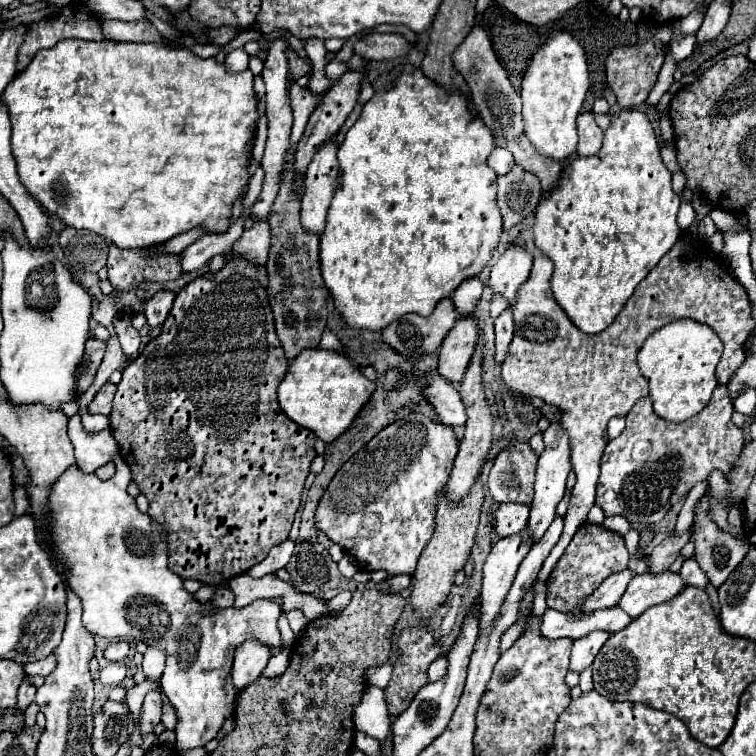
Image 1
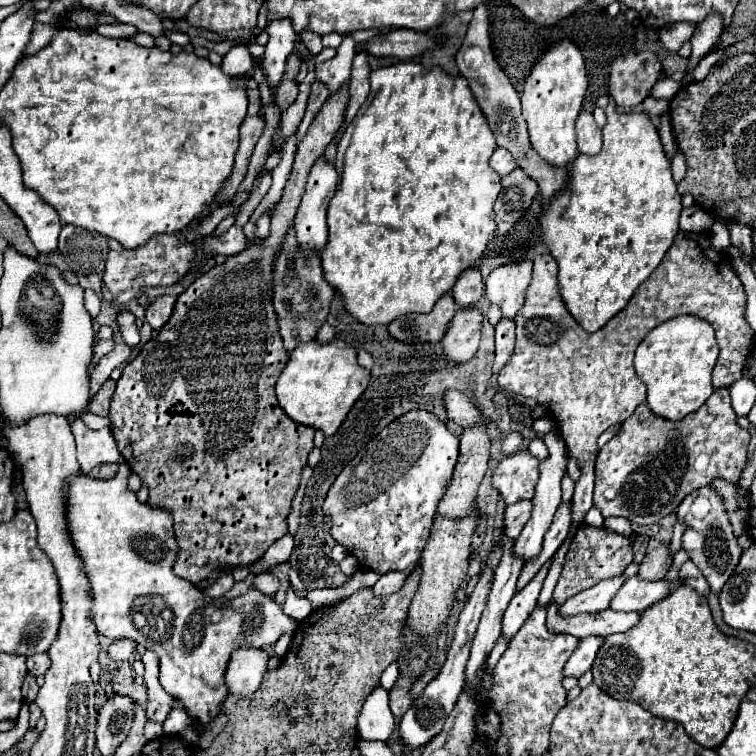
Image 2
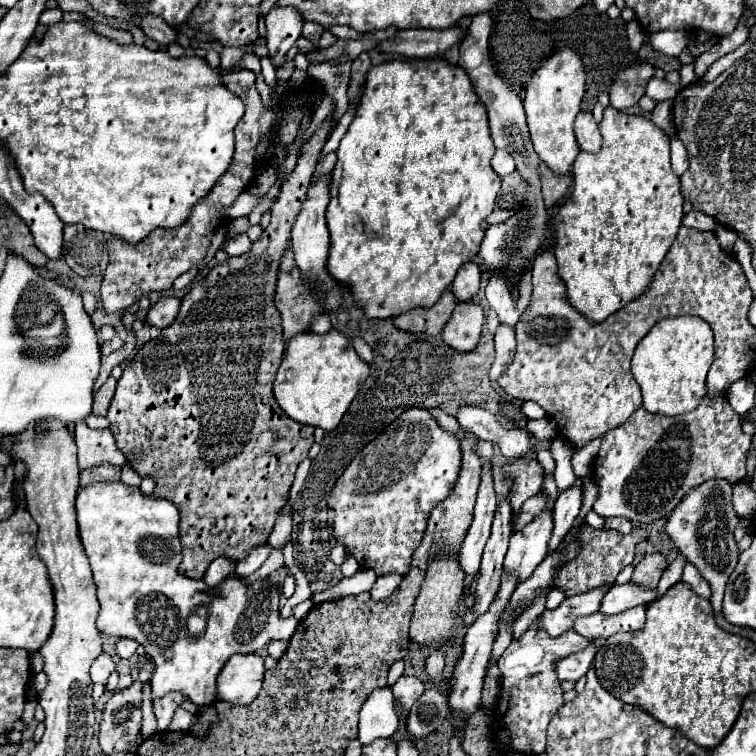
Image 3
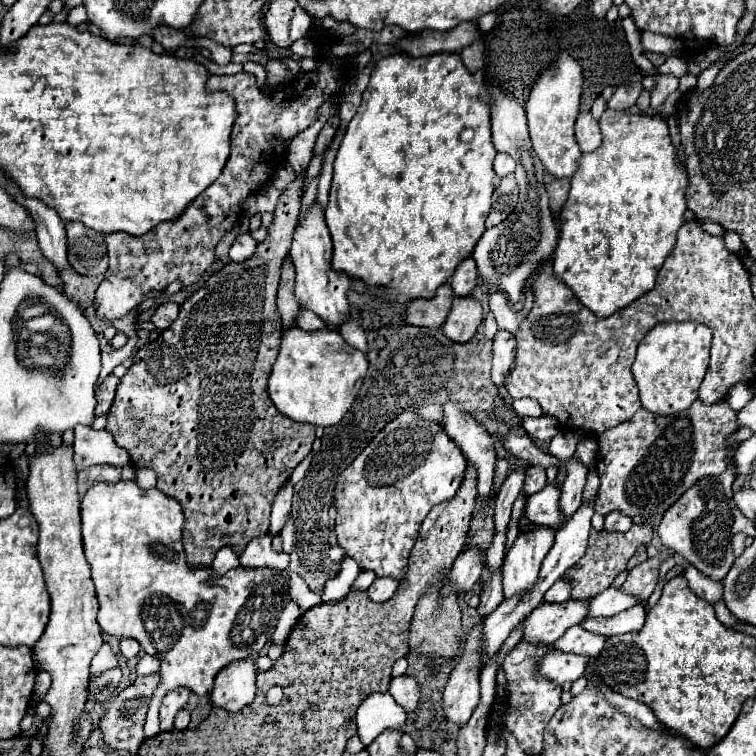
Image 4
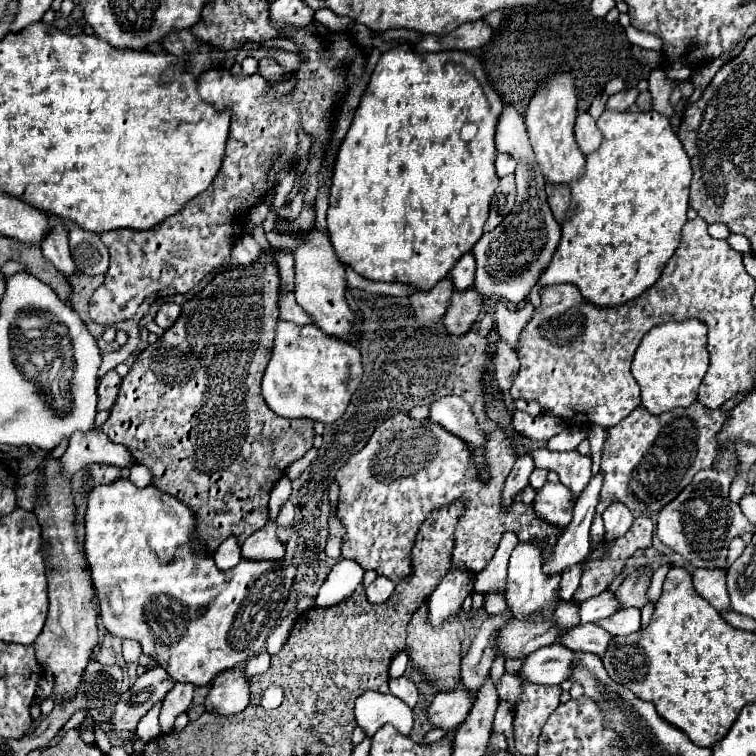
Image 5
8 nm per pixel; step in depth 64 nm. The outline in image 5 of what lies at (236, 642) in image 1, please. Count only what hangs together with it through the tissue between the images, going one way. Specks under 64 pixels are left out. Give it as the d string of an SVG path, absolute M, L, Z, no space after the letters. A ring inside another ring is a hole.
M120 478L112 484L96 486L88 494L84 552L100 600L100 620L104 628L112 636L138 640L142 652L158 660L174 682L208 686L216 674L246 662L264 648L290 594L296 566L288 566L286 562L242 560L238 566L222 572L216 568L212 556L202 550L192 552L188 536L194 534L194 526L192 510L178 498L154 486L138 488L130 480ZM154 706L154 710L150 710L138 724L138 736L144 740L144 742L150 742L156 738L158 730L156 730L156 718L158 718L158 712L160 712L160 706Z

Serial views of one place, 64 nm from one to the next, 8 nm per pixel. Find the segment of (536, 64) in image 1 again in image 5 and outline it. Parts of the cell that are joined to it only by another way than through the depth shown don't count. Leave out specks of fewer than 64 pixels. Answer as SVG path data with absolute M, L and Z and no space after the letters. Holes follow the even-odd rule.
M558 70L534 92L528 110L526 110L526 128L530 144L534 148L536 160L542 168L542 174L552 184L570 184L574 178L580 178L584 172L584 154L580 152L574 140L574 120L576 120L576 84L568 70Z

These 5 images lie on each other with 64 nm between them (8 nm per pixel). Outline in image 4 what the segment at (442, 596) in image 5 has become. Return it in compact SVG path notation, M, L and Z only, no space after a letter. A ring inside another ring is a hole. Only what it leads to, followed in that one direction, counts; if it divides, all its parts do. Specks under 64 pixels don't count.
M464 546L462 554L456 558L452 566L452 580L442 588L442 594L448 594L450 590L456 590L458 594L472 590L472 586L480 580L482 568L484 564L480 558L480 550L472 550L472 546Z

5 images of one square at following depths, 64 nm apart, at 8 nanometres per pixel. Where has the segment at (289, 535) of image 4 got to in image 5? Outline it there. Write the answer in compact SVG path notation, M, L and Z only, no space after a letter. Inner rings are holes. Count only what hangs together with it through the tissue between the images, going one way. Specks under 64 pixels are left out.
M286 502L280 510L280 516L278 516L278 526L284 526L284 528L292 528L294 524L294 506L290 502Z

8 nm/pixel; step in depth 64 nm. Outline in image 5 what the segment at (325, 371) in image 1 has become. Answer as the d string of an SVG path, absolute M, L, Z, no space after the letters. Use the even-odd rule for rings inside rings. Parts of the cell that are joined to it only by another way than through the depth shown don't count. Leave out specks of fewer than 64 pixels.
M278 320L272 360L262 380L262 396L278 416L310 418L328 424L346 412L362 374L362 354L358 346L342 338L332 338L318 326L296 326L294 322Z

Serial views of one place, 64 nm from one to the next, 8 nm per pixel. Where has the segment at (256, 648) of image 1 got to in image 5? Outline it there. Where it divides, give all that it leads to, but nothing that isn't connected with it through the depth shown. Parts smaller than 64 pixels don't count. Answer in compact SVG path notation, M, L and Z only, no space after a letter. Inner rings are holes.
M244 670L220 672L208 692L206 710L216 714L238 714L250 704L250 678Z

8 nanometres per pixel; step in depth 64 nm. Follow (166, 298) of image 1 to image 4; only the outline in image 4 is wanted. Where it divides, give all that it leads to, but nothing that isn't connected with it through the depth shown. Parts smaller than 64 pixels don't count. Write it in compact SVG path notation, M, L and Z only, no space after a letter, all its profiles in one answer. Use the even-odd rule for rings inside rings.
M164 302L164 304L160 304L160 306L154 310L150 322L152 322L158 330L166 330L176 318L178 318L178 304L176 304L176 302Z

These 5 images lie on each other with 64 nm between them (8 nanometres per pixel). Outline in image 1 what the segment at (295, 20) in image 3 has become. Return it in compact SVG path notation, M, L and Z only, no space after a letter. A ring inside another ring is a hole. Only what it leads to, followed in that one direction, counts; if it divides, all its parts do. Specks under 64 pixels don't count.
M276 38L272 48L268 50L268 58L264 62L264 72L262 72L262 80L266 84L266 118L268 118L268 140L266 140L266 150L262 156L262 168L266 172L264 176L264 184L262 184L262 192L258 202L252 206L252 220L254 222L266 222L270 212L272 212L272 204L274 198L278 196L278 186L280 186L280 178L282 178L282 170L284 170L284 162L286 162L286 152L290 148L290 128L292 128L292 106L290 106L290 98L288 98L288 60L284 56L286 50L286 38Z

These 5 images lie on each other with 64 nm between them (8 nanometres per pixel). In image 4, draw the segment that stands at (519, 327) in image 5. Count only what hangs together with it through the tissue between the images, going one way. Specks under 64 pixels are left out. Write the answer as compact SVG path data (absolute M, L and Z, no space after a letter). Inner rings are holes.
M528 286L528 290L524 290L524 298L520 304L512 304L504 294L500 294L500 290L490 290L490 310L496 316L498 328L508 330L512 334L516 334L520 322L524 320L524 316L528 314L528 310L532 308L534 296L532 296L532 288Z

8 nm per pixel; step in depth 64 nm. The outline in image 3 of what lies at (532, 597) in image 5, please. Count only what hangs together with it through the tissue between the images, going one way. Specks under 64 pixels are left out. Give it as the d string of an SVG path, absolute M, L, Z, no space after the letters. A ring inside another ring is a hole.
M544 474L540 494L546 496L546 508L520 532L512 534L510 548L504 560L504 568L514 572L520 582L532 576L548 550L548 540L552 536L552 506L560 494L554 482L554 474Z

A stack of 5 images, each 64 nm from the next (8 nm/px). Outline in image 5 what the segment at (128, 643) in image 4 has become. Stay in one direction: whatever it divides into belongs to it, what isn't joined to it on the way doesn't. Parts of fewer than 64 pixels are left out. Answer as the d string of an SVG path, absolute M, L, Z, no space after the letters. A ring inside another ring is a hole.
M124 640L122 642L122 656L126 662L138 662L140 654L142 654L142 648L136 640Z

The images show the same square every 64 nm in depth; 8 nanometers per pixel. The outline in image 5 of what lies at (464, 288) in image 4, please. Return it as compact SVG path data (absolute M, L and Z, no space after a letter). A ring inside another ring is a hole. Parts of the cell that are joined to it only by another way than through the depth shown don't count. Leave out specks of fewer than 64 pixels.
M464 254L458 264L454 266L450 278L454 282L454 288L456 290L468 290L472 288L472 282L474 282L474 272L476 272L476 262L472 258L472 254Z

